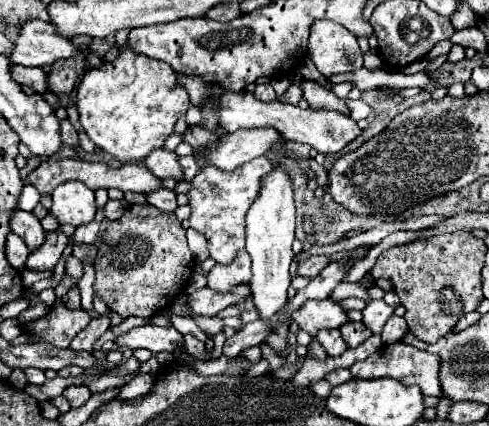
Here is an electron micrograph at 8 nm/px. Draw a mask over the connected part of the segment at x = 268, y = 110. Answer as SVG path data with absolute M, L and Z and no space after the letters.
M225 90L221 94L221 104L217 108L217 114L221 118L221 126L227 128L227 132L235 132L239 128L273 126L283 134L285 140L295 140L295 142L309 144L311 148L315 148L321 154L337 154L361 134L361 128L357 126L357 122L353 118L341 114L341 112L327 112L327 110L315 112L315 110L309 110L309 108L303 110L299 106L281 104L277 100L271 102L271 104L263 104L261 100L257 100L247 90L243 90L243 92Z

